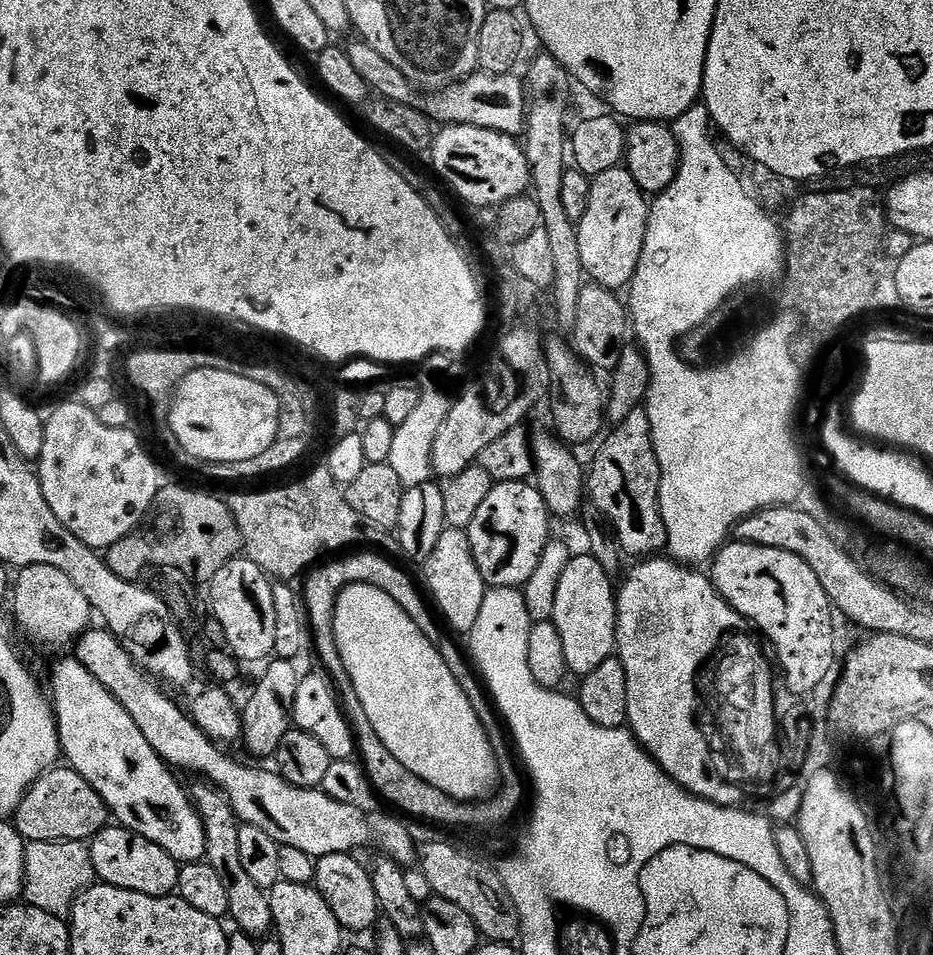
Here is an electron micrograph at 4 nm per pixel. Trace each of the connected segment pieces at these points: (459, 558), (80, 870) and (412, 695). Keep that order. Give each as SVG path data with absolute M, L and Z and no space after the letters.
M445 527L442 538L438 538L438 546L430 554L428 560L423 561L424 580L428 583L427 595L434 601L435 607L440 607L439 615L444 615L443 623L456 632L471 633L474 622L478 622L478 614L482 611L482 602L486 585L482 574L478 570L478 562L474 562L474 554L470 546L467 531L462 528Z
M27 841L24 846L24 874L27 903L61 918L71 913L77 894L84 892L96 880L91 849L87 843L78 841Z
M346 586L336 600L332 633L338 654L342 654L342 666L346 666L346 674L350 674L354 690L358 690L358 702L362 702L362 710L366 710L374 734L382 738L382 746L386 746L386 750L406 766L406 770L418 774L418 778L430 782L430 786L461 802L480 802L497 791L502 768L496 765L496 752L488 741L488 732L471 698L456 681L443 654L432 645L435 643L422 634L414 618L406 614L403 604L394 602L394 598L390 598L386 590L378 590L378 586Z

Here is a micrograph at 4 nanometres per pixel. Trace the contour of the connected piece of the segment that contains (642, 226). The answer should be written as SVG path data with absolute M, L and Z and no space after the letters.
M624 166L606 170L606 174L591 177L591 181L590 202L586 202L586 214L578 222L582 266L600 287L624 290L632 283L642 242L646 242L650 200Z

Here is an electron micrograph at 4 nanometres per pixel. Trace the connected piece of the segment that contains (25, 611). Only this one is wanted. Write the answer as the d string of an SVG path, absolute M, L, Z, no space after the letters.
M26 566L15 573L10 605L20 628L36 644L71 645L91 625L92 607L82 590L56 566Z

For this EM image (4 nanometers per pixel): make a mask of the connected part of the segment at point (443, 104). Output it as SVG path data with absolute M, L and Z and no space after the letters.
M359 38L353 40L353 44L346 48L350 63L379 99L416 108L430 114L433 121L441 120L439 123L444 126L469 124L486 130L505 132L508 136L516 136L525 131L525 81L520 76L490 76L486 72L477 71L458 84L439 89L433 95L436 97L431 100L427 91L409 84L402 70L398 70L398 66L390 66L390 62L386 62L386 58L382 58L382 54L374 50L374 46Z

